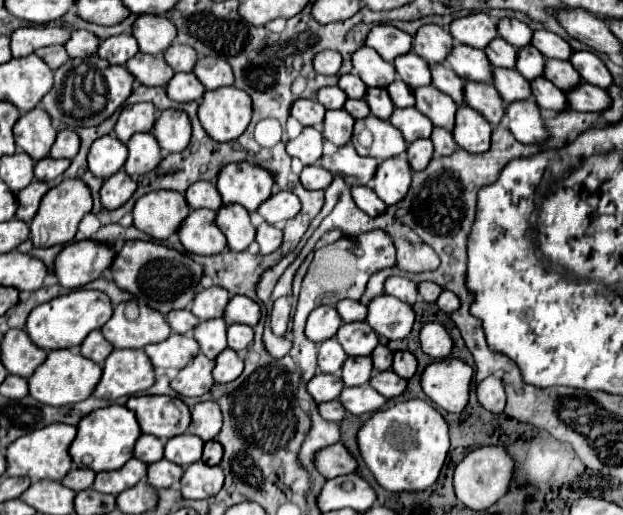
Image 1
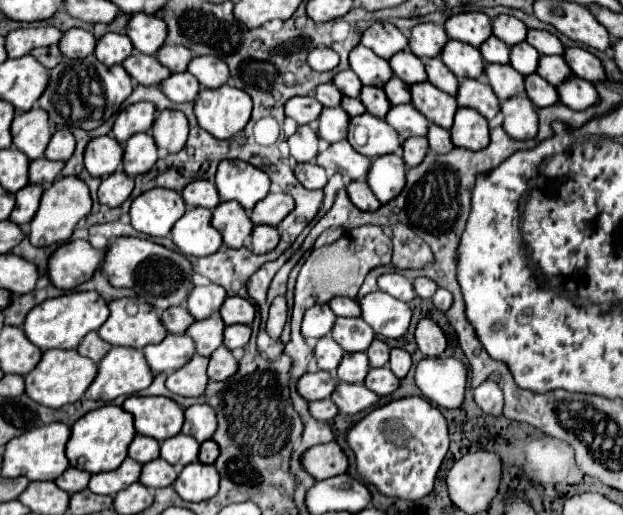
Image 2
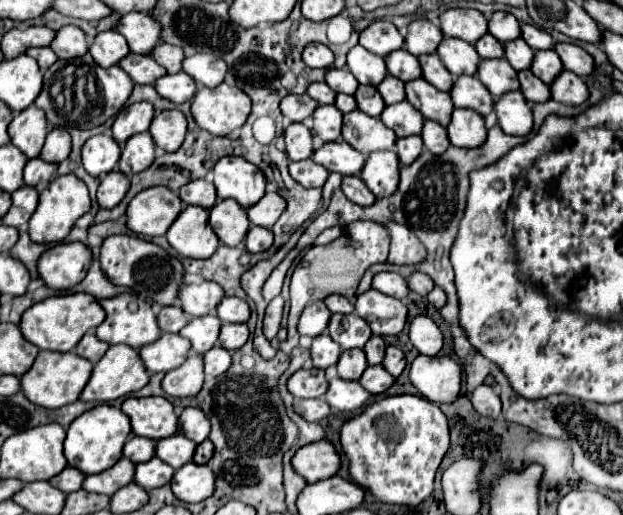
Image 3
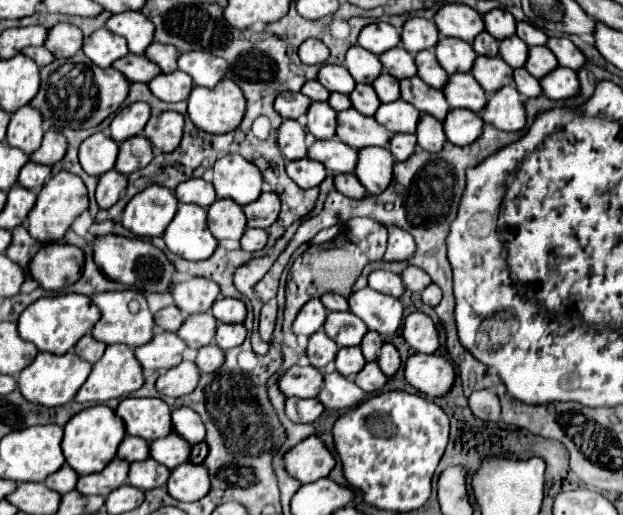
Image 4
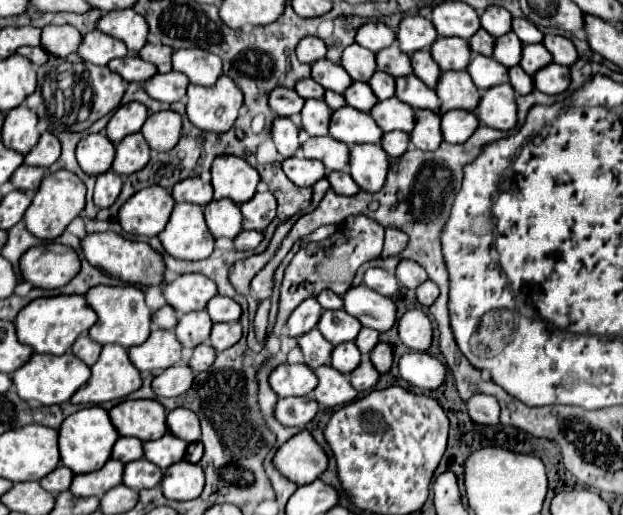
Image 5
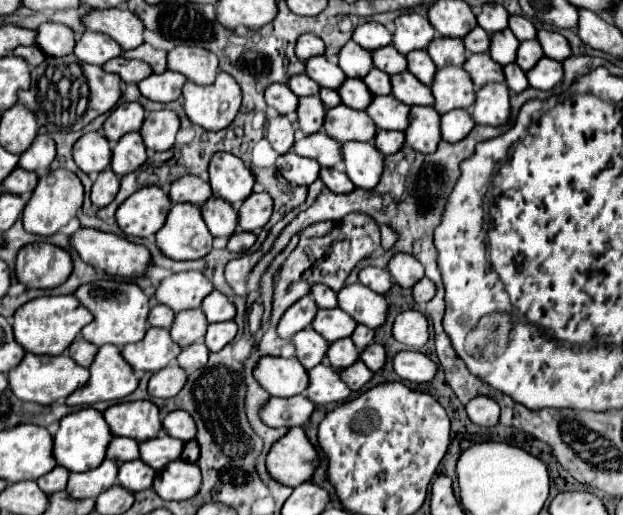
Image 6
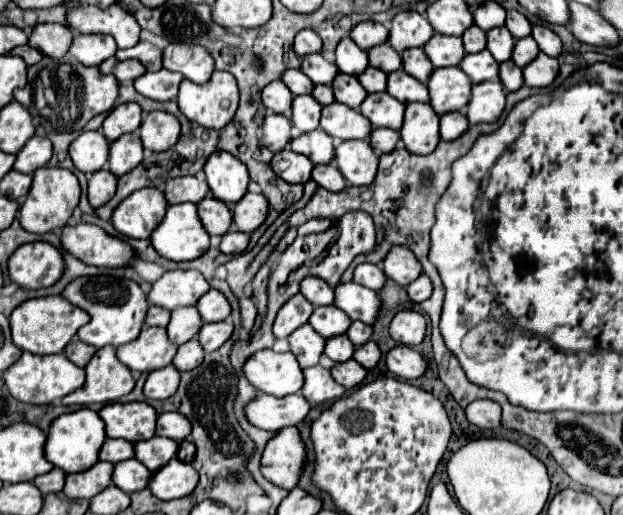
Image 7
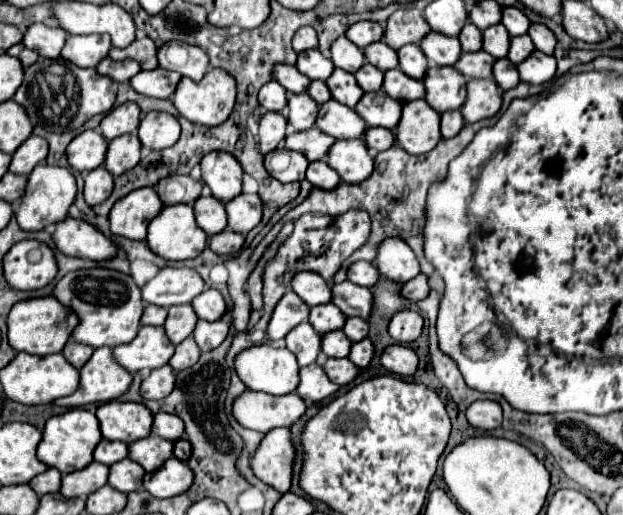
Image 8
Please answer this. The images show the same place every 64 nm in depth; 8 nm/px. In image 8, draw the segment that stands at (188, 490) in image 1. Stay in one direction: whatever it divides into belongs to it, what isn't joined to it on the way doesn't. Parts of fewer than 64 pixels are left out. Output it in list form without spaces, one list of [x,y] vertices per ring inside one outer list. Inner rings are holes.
[[[176,458],[166,460],[162,468],[156,472],[150,472],[144,476],[144,488],[154,498],[172,498],[190,488],[194,482],[194,472],[186,462],[180,462]]]

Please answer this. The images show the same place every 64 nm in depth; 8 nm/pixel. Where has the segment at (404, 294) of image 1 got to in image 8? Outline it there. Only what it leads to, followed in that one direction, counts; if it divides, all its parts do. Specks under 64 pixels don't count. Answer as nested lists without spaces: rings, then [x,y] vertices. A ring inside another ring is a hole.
[[[360,260],[360,262],[356,262],[356,264],[350,266],[348,280],[354,282],[354,284],[358,284],[358,286],[372,288],[380,280],[380,272],[378,272],[378,268],[374,264]]]

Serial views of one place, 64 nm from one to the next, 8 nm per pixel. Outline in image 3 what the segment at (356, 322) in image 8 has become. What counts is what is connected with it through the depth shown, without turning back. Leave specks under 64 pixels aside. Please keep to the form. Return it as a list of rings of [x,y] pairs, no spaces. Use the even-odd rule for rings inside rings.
[[[372,336],[370,342],[364,346],[364,352],[366,352],[366,358],[368,358],[370,366],[382,364],[384,352],[386,352],[386,344],[384,344],[384,340],[380,336]]]

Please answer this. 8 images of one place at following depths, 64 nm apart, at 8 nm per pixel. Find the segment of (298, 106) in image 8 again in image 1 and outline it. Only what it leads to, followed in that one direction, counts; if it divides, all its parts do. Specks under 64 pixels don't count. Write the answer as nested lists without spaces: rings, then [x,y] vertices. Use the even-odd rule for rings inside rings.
[[[328,110],[324,118],[324,138],[334,142],[336,146],[344,146],[350,142],[354,130],[354,118],[346,110]]]

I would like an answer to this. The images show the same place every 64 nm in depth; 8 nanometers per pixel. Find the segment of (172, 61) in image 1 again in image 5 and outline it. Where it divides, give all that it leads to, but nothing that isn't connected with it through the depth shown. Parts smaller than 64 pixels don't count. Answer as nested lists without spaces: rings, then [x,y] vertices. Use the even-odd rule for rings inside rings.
[[[146,44],[142,50],[140,50],[140,58],[142,60],[148,60],[152,62],[158,72],[170,72],[172,70],[172,48],[170,46],[154,46],[154,44]]]

